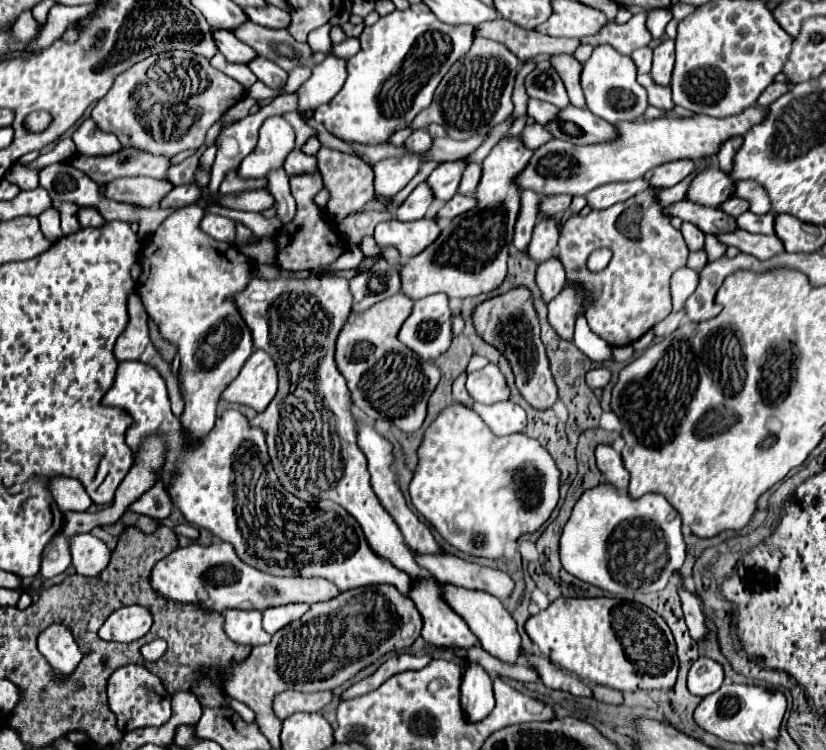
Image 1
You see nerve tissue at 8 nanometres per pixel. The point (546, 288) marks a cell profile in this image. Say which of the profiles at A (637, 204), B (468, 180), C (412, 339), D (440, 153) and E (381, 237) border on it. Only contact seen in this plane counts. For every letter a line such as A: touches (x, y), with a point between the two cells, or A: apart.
A: touches (562, 267)
B: apart
C: apart
D: apart
E: apart

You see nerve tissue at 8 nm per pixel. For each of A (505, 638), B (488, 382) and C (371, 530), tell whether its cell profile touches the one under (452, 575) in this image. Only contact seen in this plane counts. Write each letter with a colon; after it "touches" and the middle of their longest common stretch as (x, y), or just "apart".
A: touches (473, 589)
B: apart
C: touches (426, 569)

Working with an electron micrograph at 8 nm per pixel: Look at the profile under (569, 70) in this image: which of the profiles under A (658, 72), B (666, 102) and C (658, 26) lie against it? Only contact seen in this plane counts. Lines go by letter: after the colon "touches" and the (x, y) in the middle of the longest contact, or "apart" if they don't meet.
A: apart
B: apart
C: apart

